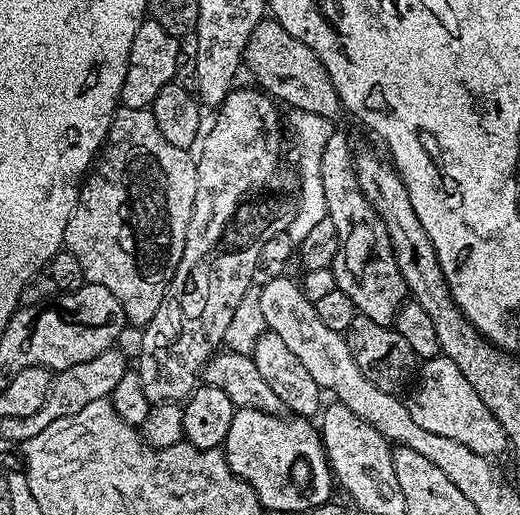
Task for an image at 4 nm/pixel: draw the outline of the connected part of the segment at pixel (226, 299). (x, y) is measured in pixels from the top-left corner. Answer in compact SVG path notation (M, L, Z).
M234 88L232 93L228 93L228 95L225 96L224 103L216 110L217 118L214 119L213 126L211 126L210 129L208 126L207 132L200 142L199 150L201 149L201 157L199 153L199 156L196 158L197 190L195 191L195 207L191 211L191 223L187 227L187 239L183 247L183 259L179 259L175 275L171 279L171 283L163 295L163 303L159 303L159 311L155 311L153 318L151 318L140 330L141 350L137 353L135 371L141 377L143 391L147 391L147 399L151 403L160 403L163 401L181 403L197 388L199 378L202 376L204 367L209 361L209 358L222 348L224 333L227 331L227 327L230 326L231 319L234 318L236 307L239 306L240 300L243 299L247 291L254 284L252 281L253 276L257 273L257 265L260 266L262 264L262 247L264 247L264 244L267 243L276 232L288 230L289 224L293 221L293 212L295 209L294 202L289 202L285 197L273 197L273 189L277 189L281 185L281 177L277 174L281 169L281 125L283 129L283 113L281 117L280 111L282 112L278 102L260 88Z

